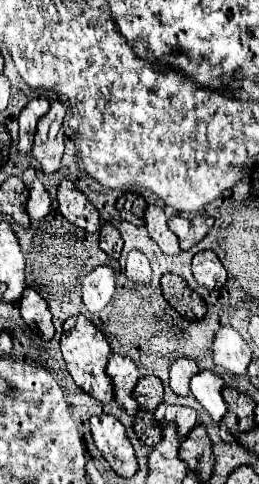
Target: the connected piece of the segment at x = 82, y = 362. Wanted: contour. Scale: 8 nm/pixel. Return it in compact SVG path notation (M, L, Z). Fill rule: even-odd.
M78 314L64 322L60 348L62 348L62 358L66 362L66 368L70 376L74 378L76 386L100 402L110 402L112 400L112 380L108 380L108 374L104 372L108 358L110 358L110 346L108 346L106 336L88 318Z

